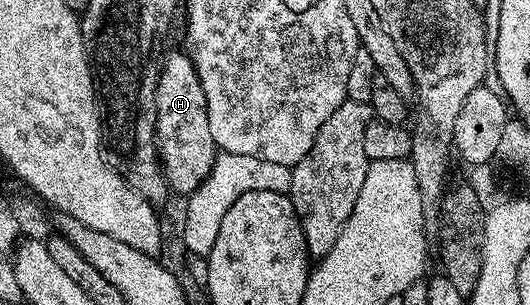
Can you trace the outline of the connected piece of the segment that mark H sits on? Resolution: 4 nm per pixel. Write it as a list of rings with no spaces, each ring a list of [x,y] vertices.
[[[174,51],[163,58],[154,100],[154,143],[158,147],[158,162],[166,174],[166,186],[171,192],[179,191],[182,197],[188,197],[208,177],[216,154],[214,138],[208,129],[204,89],[198,84],[198,71],[189,54]]]

